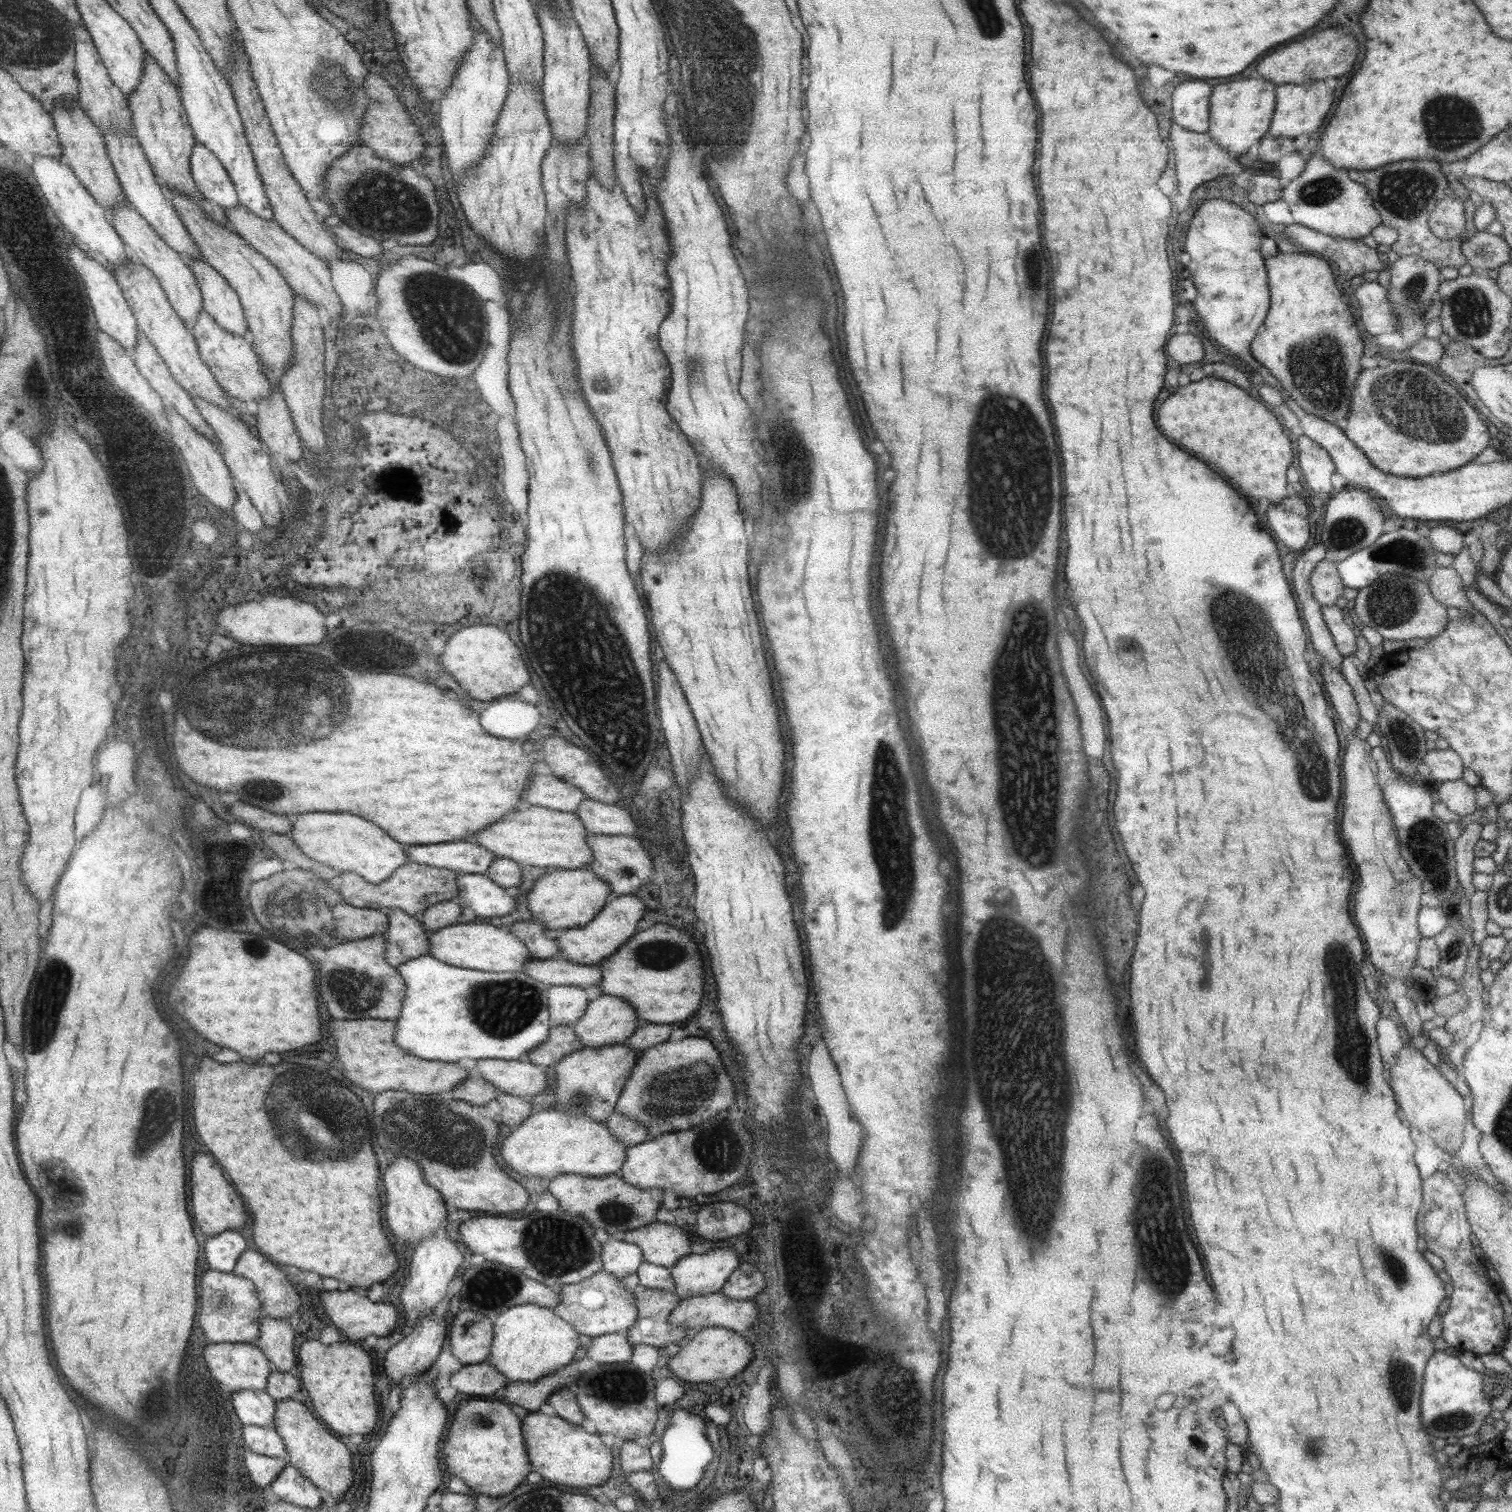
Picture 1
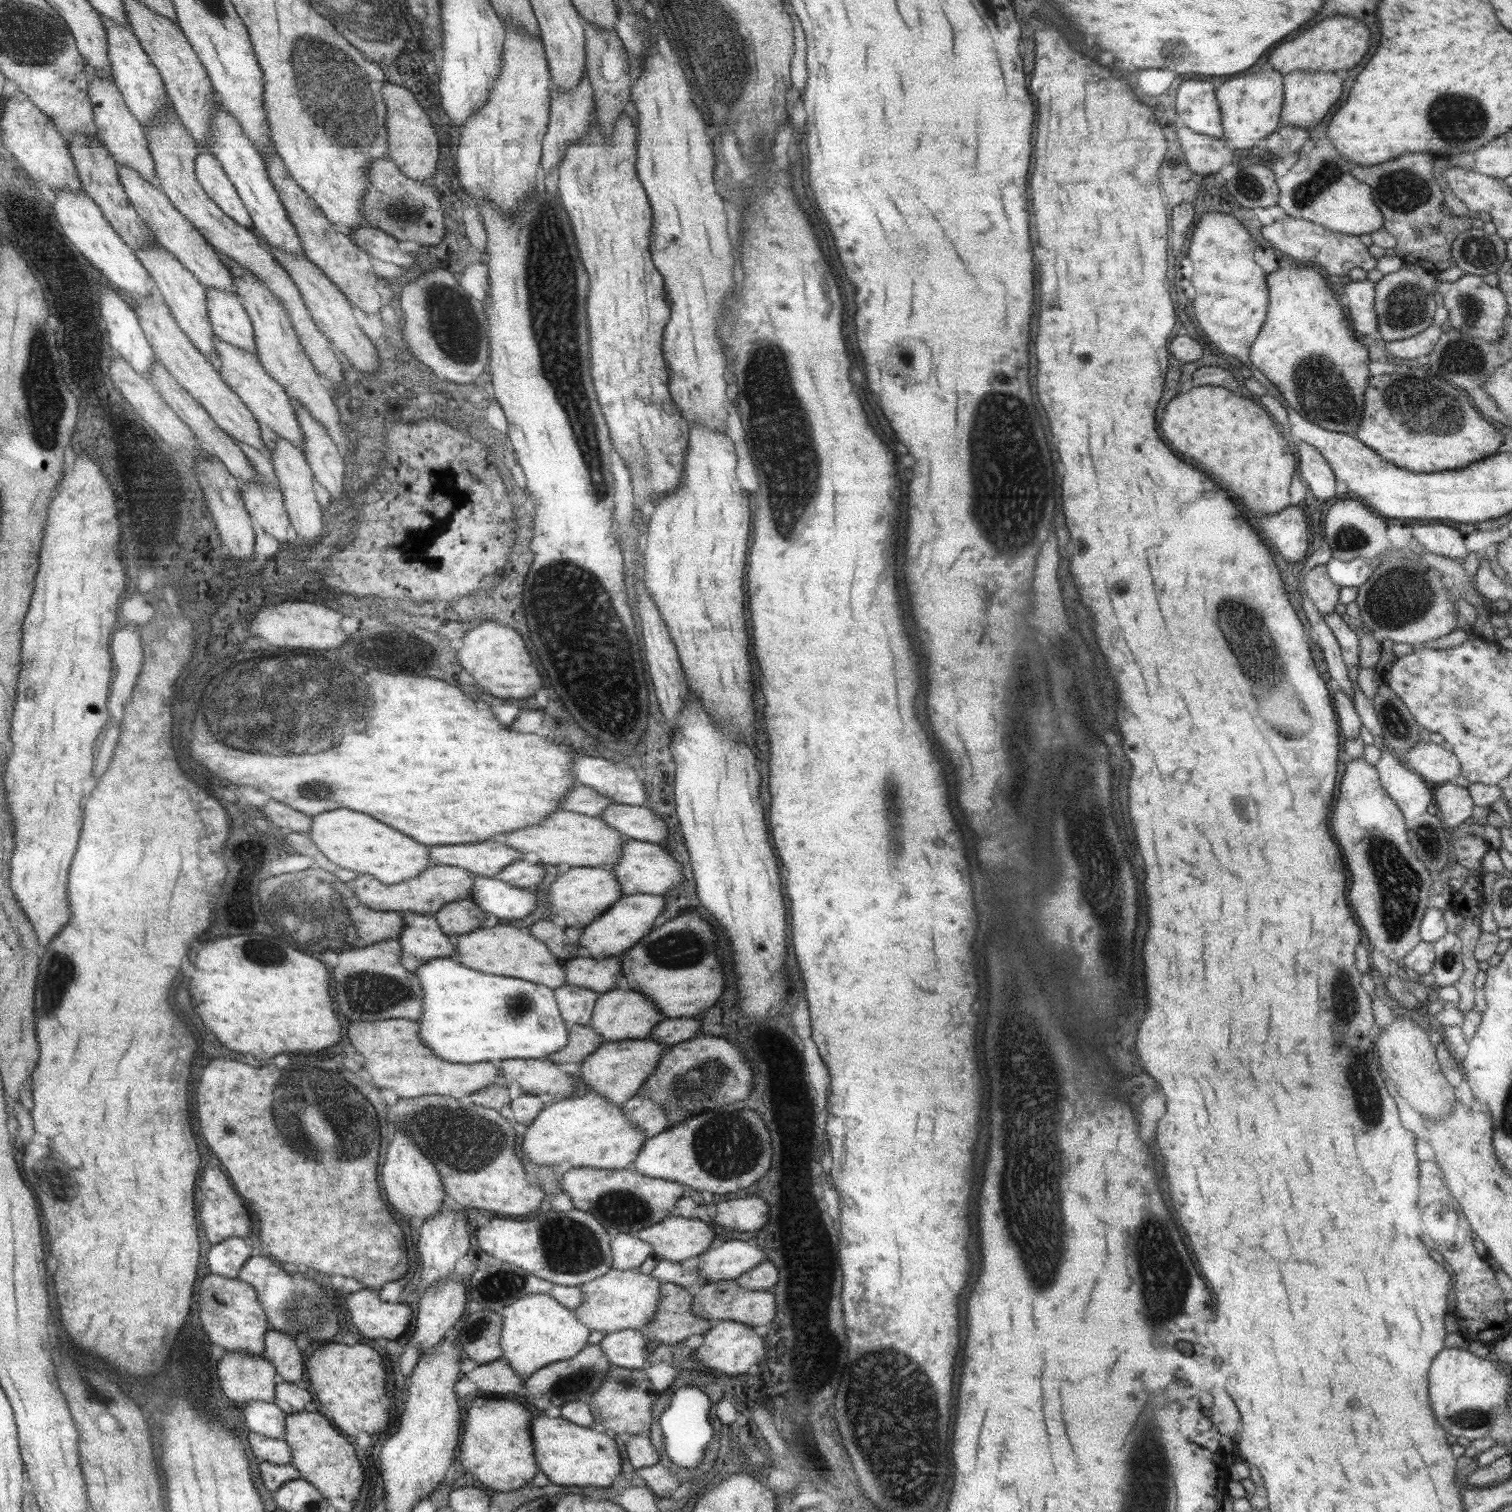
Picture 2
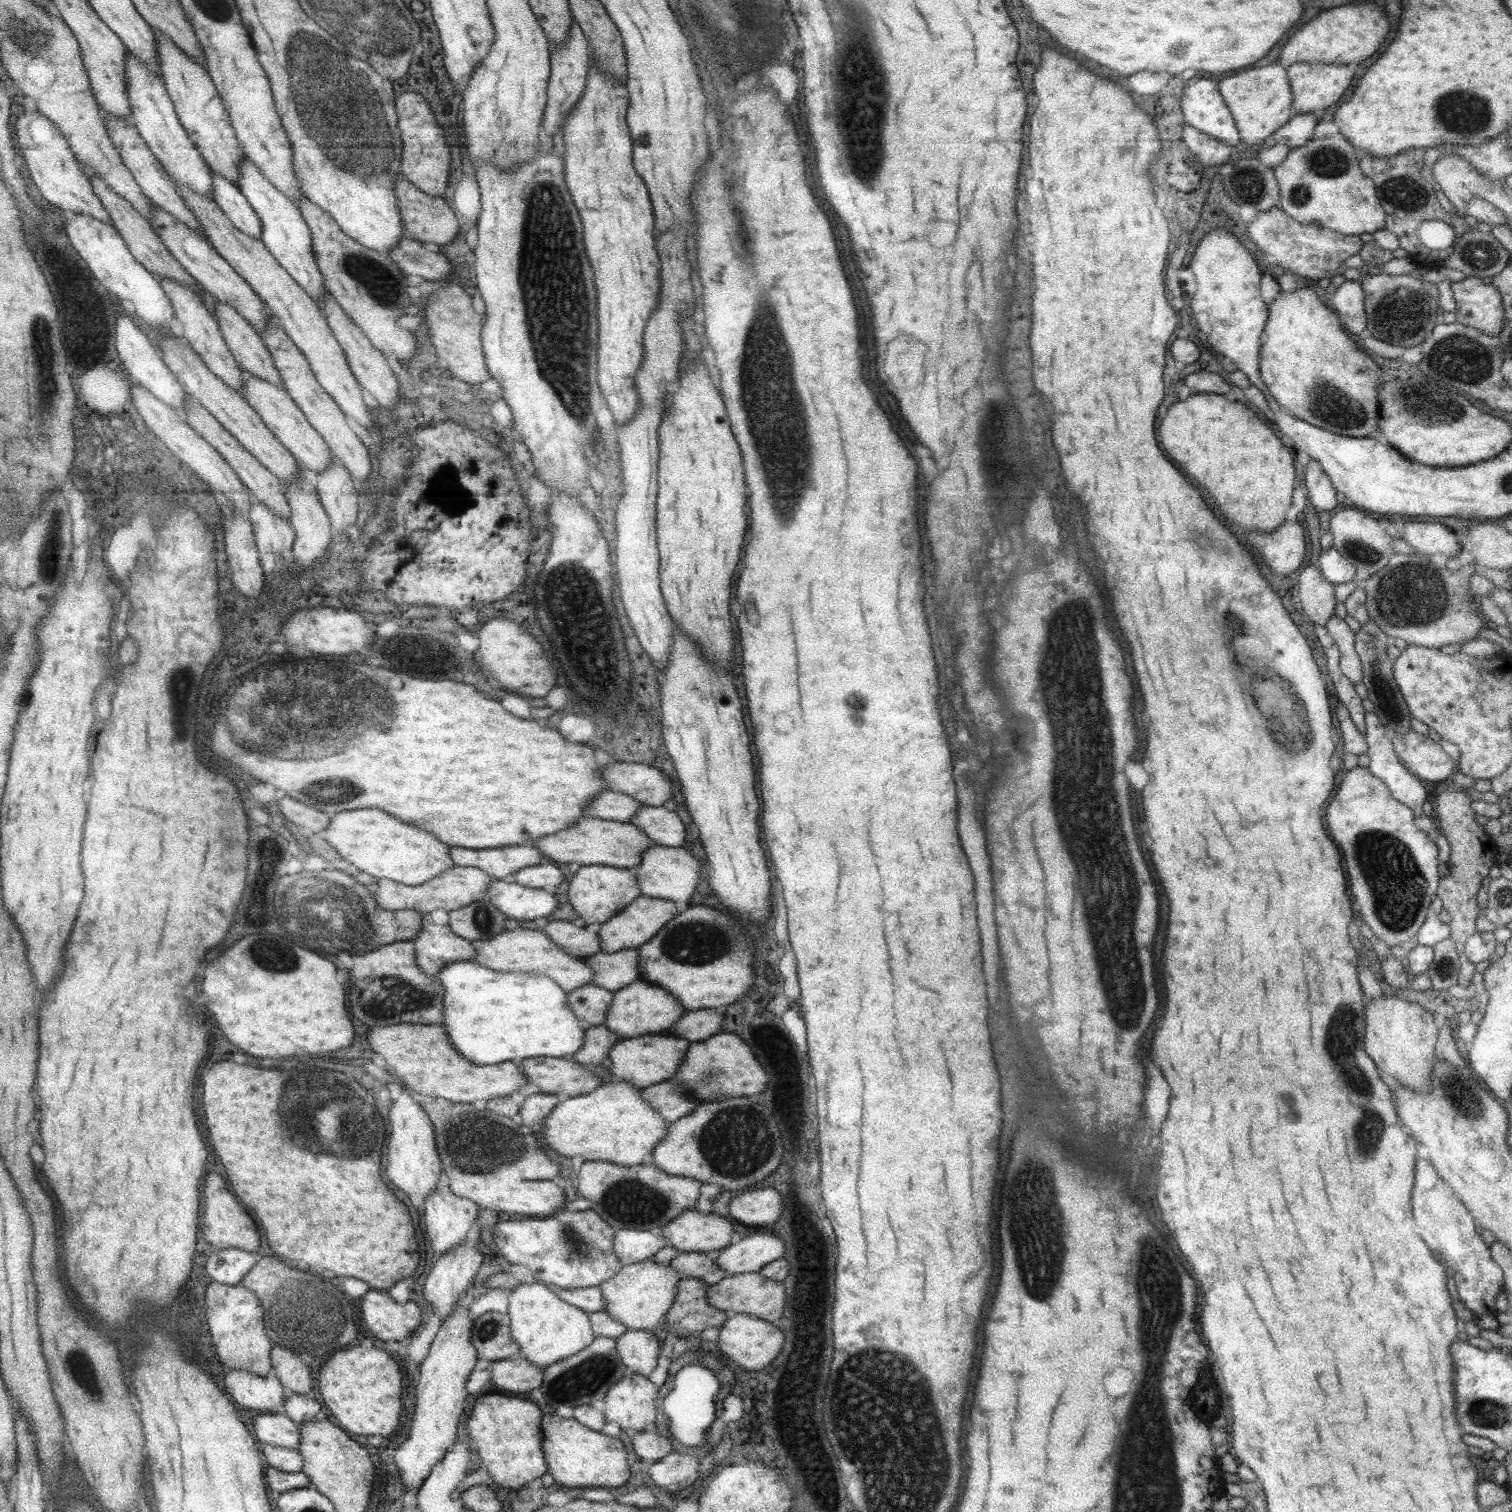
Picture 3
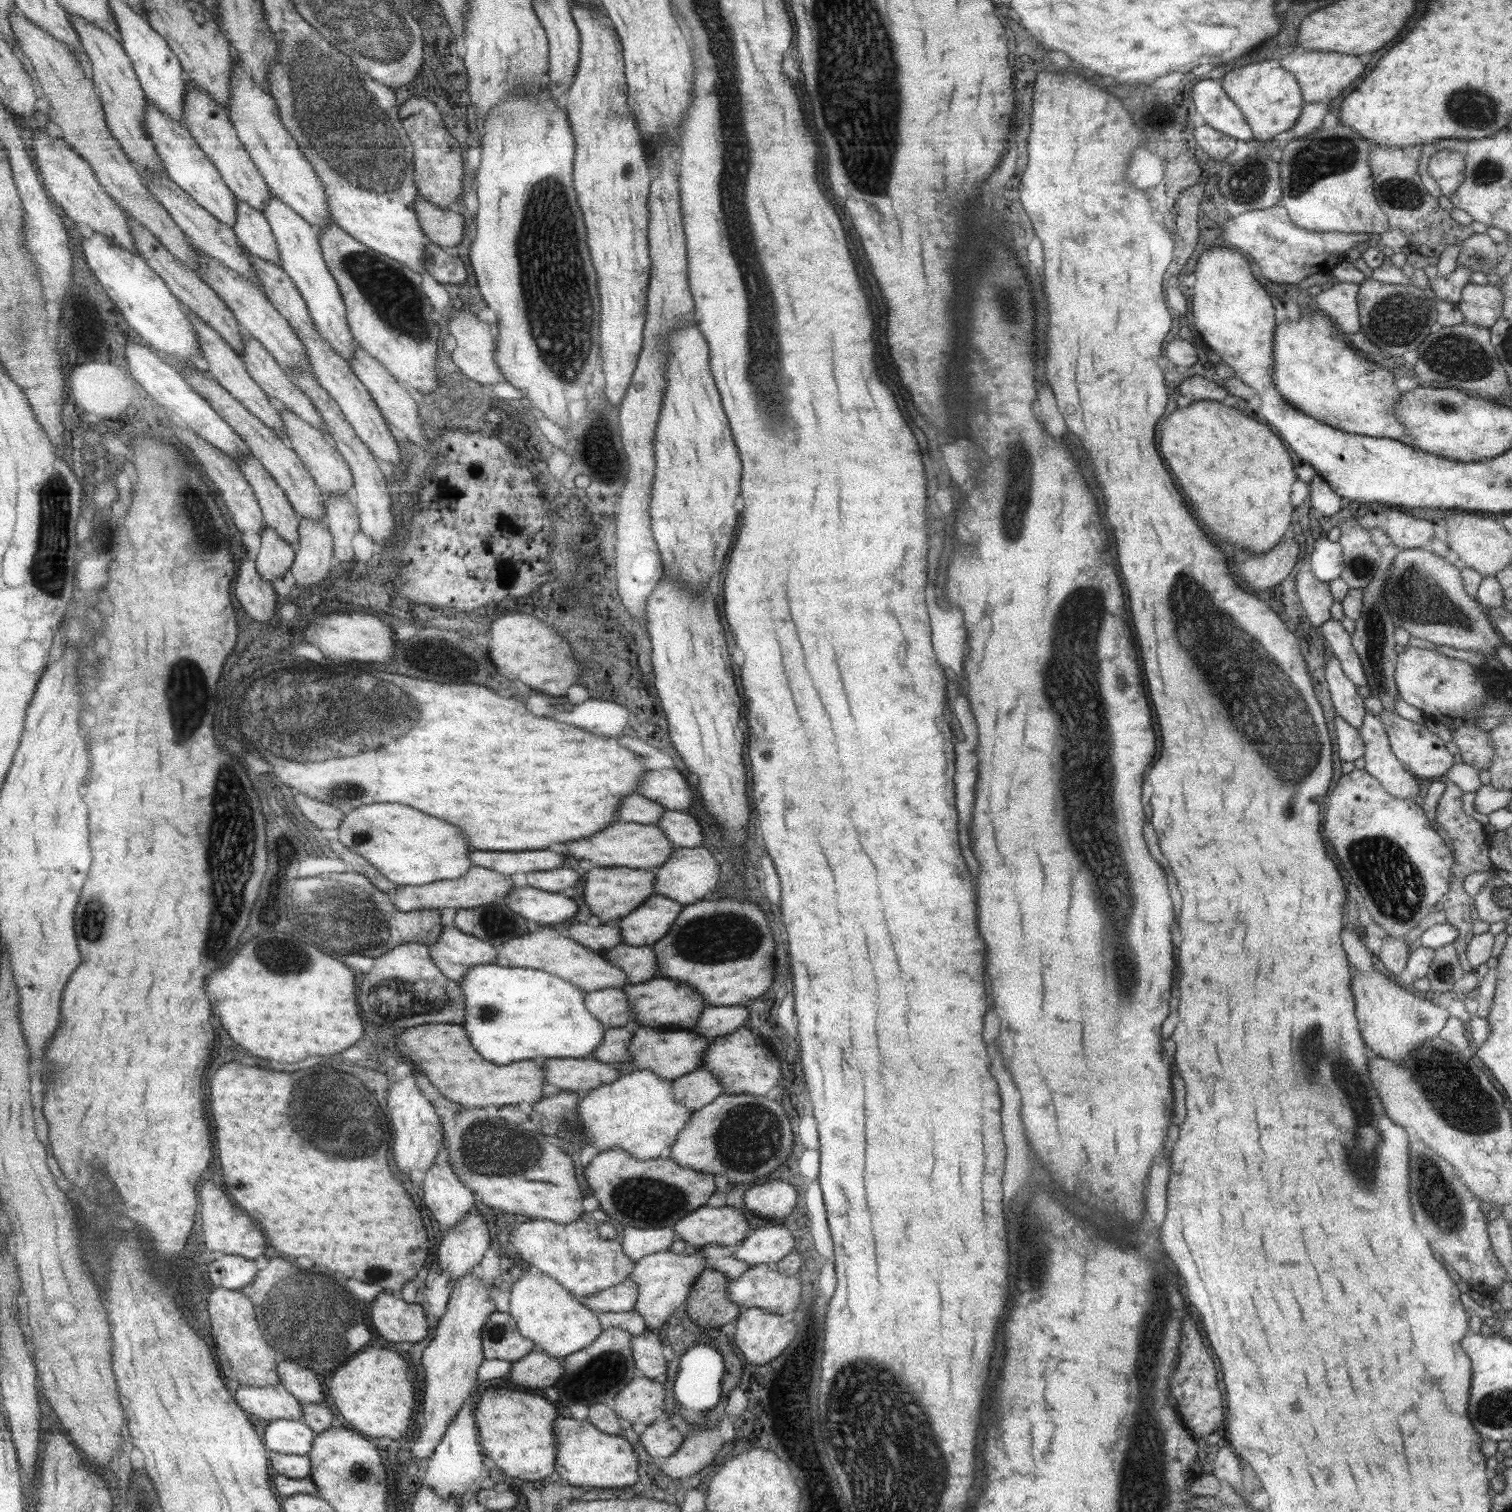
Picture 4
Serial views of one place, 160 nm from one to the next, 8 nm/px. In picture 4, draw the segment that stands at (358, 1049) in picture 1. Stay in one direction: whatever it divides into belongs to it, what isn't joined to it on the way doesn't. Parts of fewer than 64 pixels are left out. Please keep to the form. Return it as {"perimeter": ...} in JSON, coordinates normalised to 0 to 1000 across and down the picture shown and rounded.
{"perimeter":[[[284,677],[269,680],[264,684],[261,693],[263,693],[265,698],[269,701],[267,704],[267,706],[272,704],[271,706],[279,710],[290,721],[291,725],[298,728],[300,731],[304,731],[307,733],[316,733],[321,731],[327,731],[329,733],[336,730],[342,731],[346,728],[353,730],[358,726],[357,718],[360,717],[360,709],[358,708],[358,705],[356,704],[356,701],[343,701],[334,705],[322,702],[312,692],[304,677]]]}

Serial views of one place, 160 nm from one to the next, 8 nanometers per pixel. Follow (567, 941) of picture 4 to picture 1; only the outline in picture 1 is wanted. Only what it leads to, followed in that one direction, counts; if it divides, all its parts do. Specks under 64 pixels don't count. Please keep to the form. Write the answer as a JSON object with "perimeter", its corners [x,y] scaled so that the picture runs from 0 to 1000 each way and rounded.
{"perimeter":[[[301,610],[299,612],[294,612],[293,614],[290,614],[286,616],[282,616],[282,619],[283,623],[283,631],[286,634],[293,636],[294,638],[301,638],[304,640],[311,640],[313,642],[321,642],[321,643],[345,643],[345,639],[350,636],[352,634],[347,627],[347,625],[341,620],[335,616],[325,611],[317,611],[313,610]]]}

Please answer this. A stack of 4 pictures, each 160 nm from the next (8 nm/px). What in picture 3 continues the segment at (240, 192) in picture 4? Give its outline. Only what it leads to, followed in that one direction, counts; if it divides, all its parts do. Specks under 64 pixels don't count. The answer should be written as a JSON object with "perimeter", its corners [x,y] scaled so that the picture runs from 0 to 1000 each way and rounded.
{"perimeter":[[[103,19],[104,36],[106,42],[110,61],[115,68],[120,83],[128,93],[134,106],[142,114],[147,116],[156,123],[157,108],[161,103],[160,98],[152,84],[151,74],[144,63],[138,48],[126,37],[124,37],[108,21]]]}

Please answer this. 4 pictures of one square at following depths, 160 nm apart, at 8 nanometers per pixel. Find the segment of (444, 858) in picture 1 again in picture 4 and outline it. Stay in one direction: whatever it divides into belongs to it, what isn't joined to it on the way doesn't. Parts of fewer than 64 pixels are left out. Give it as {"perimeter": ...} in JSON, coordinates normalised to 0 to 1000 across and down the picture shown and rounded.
{"perimeter":[[[311,562],[309,565],[313,573],[329,577],[333,579],[370,574],[372,570],[371,565],[363,562],[347,562],[343,563],[325,563]]]}

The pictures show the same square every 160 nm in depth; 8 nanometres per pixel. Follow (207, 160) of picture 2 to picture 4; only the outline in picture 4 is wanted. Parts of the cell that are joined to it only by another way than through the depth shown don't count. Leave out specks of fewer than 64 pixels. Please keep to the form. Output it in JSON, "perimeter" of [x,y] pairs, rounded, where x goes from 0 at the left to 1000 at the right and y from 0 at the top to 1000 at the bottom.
{"perimeter":[[[155,132],[155,134],[155,147],[153,148],[153,153],[157,161],[162,166],[186,176],[181,154],[173,140],[170,140],[170,138],[166,138],[160,132]]]}

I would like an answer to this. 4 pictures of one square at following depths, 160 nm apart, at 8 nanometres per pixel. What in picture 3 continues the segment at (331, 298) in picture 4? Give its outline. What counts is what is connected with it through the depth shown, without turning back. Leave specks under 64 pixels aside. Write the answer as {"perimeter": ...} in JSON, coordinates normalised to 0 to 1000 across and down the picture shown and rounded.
{"perimeter":[[[162,103],[157,108],[156,123],[166,136],[169,142],[171,144],[173,160],[175,162],[181,171],[188,177],[194,185],[211,202],[212,196],[216,192],[214,183],[210,177],[208,170],[206,169],[206,153],[203,151],[198,138],[194,132],[190,131],[185,125],[183,125],[173,115],[173,113]]]}

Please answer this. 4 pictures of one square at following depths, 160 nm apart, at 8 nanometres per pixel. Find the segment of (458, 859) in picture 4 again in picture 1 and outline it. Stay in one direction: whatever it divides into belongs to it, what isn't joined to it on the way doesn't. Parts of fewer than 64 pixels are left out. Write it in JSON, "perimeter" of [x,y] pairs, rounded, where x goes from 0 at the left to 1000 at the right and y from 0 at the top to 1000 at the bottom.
{"perimeter":[[[202,537],[195,540],[192,546],[192,550],[189,553],[203,567],[224,577],[233,577],[245,585],[255,582],[259,575],[269,570],[267,562],[269,558],[259,555],[249,545],[237,540]]]}

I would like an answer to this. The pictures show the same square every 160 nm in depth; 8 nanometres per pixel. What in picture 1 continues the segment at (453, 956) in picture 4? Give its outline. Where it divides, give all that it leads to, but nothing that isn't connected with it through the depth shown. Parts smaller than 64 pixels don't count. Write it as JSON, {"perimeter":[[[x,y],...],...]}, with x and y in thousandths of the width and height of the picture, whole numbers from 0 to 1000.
{"perimeter":[[[263,601],[255,603],[256,612],[252,619],[255,620],[253,634],[257,639],[263,640],[269,635],[283,631],[281,615],[277,607]]]}

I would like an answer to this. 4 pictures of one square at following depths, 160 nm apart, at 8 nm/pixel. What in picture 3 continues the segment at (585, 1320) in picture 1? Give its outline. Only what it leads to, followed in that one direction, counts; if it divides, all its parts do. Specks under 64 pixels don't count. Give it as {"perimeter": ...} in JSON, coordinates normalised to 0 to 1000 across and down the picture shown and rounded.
{"perimeter":[[[431,831],[424,835],[419,835],[417,837],[412,837],[403,846],[397,848],[395,851],[400,864],[398,868],[401,868],[405,873],[415,879],[422,880],[429,880],[444,865],[446,857],[446,850],[452,845],[448,843],[442,837],[434,837]]]}

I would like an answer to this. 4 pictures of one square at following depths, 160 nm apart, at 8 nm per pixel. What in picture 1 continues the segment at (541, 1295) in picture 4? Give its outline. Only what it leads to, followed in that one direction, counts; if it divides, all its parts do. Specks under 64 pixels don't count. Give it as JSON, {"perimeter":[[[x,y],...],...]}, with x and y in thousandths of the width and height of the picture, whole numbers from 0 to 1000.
{"perimeter":[[[343,862],[333,867],[326,873],[325,887],[321,901],[337,913],[353,914],[379,899],[383,890],[380,879],[368,872],[364,865]]]}

